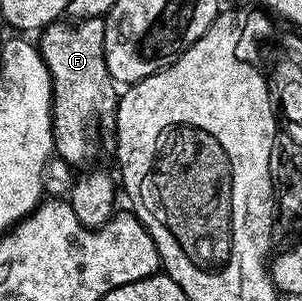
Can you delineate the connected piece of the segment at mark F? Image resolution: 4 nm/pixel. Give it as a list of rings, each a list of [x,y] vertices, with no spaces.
[[[105,20],[50,23],[40,32],[39,50],[53,86],[53,149],[56,158],[67,161],[74,169],[84,168],[92,164],[89,162],[97,155],[97,143],[89,139],[93,119],[101,131],[112,132],[117,125],[119,87],[113,82],[105,60]]]

